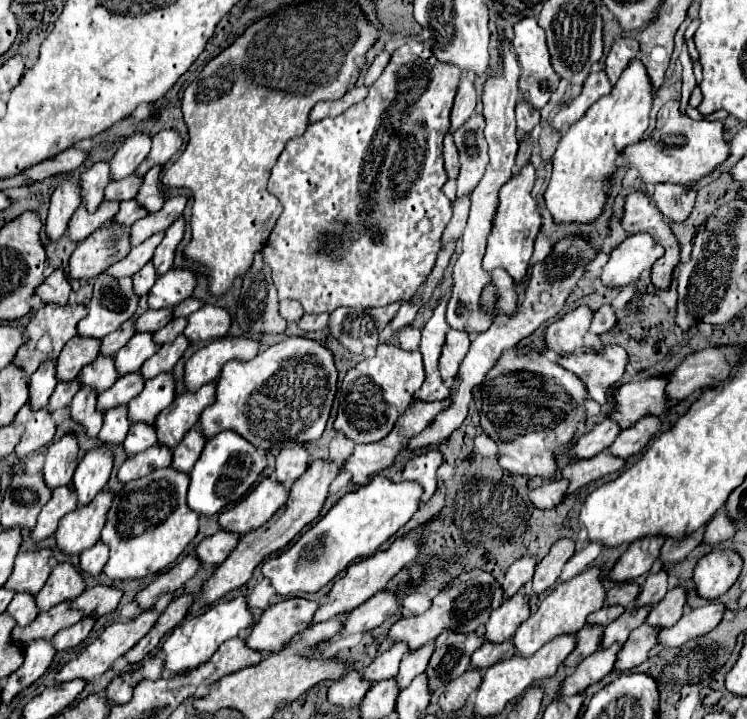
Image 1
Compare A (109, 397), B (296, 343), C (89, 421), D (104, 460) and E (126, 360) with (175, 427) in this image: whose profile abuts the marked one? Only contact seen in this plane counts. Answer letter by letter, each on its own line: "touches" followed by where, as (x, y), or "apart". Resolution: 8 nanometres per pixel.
A: apart
B: touches (209, 404)
C: apart
D: apart
E: apart

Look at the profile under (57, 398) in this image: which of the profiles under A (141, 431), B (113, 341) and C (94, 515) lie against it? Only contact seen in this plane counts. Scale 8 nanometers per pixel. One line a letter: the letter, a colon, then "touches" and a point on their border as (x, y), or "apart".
A: apart
B: apart
C: apart

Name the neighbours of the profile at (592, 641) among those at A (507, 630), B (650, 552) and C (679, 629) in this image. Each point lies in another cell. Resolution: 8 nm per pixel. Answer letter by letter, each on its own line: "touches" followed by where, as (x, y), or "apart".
A: apart
B: apart
C: apart

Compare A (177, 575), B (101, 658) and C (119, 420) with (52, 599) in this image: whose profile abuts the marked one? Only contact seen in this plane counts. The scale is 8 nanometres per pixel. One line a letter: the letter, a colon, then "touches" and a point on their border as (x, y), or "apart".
A: apart
B: apart
C: apart

